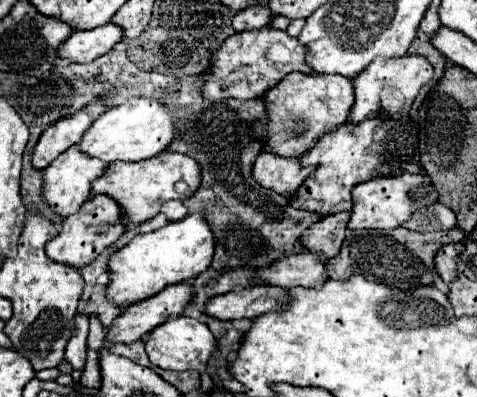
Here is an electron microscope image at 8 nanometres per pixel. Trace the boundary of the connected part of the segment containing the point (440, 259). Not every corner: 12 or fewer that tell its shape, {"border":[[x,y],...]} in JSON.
{"border":[[456,244],[436,252],[436,270],[450,284],[456,276]]}

